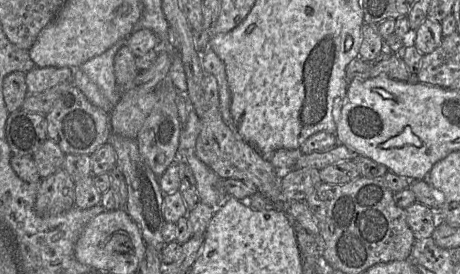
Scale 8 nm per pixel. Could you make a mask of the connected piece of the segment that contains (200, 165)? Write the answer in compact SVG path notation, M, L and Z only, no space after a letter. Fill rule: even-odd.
M178 149L178 161L185 162L191 168L200 202L217 208L225 199L218 190L219 176L196 156L195 149Z

